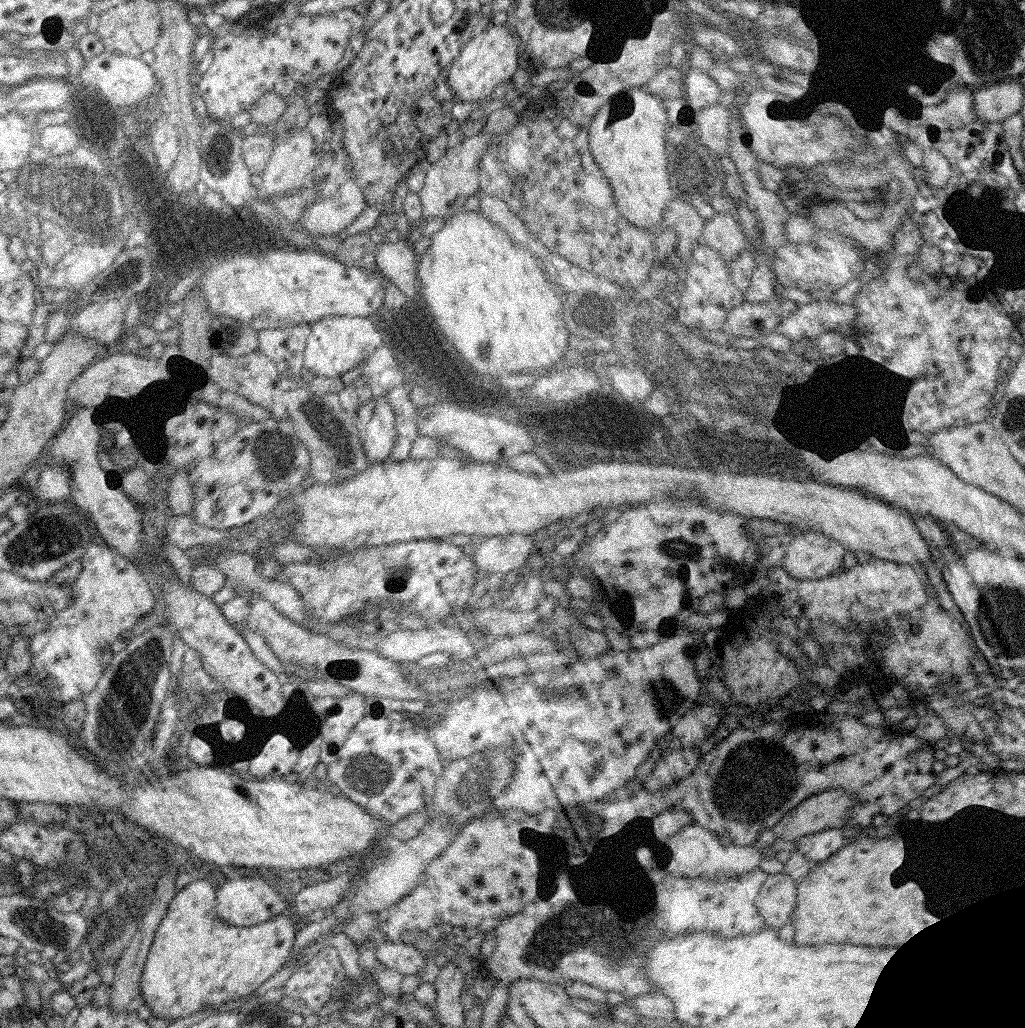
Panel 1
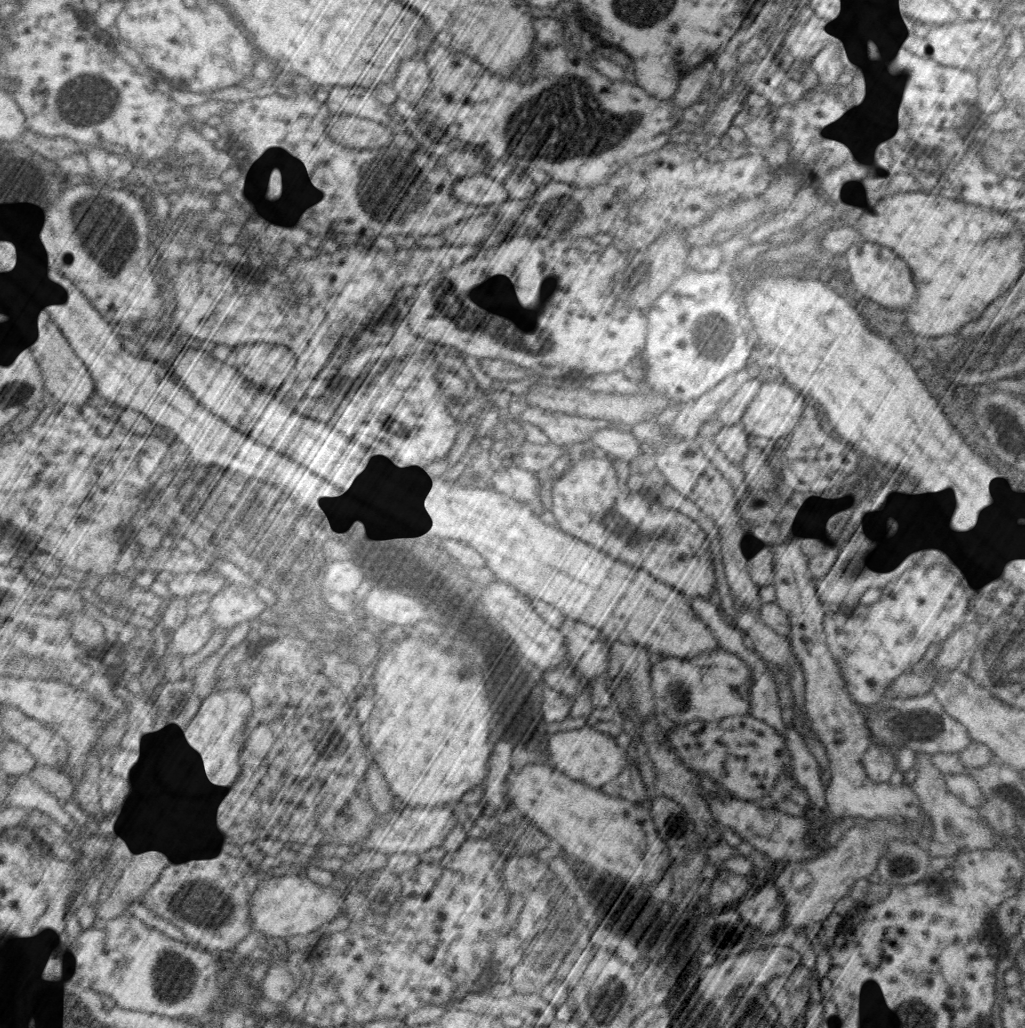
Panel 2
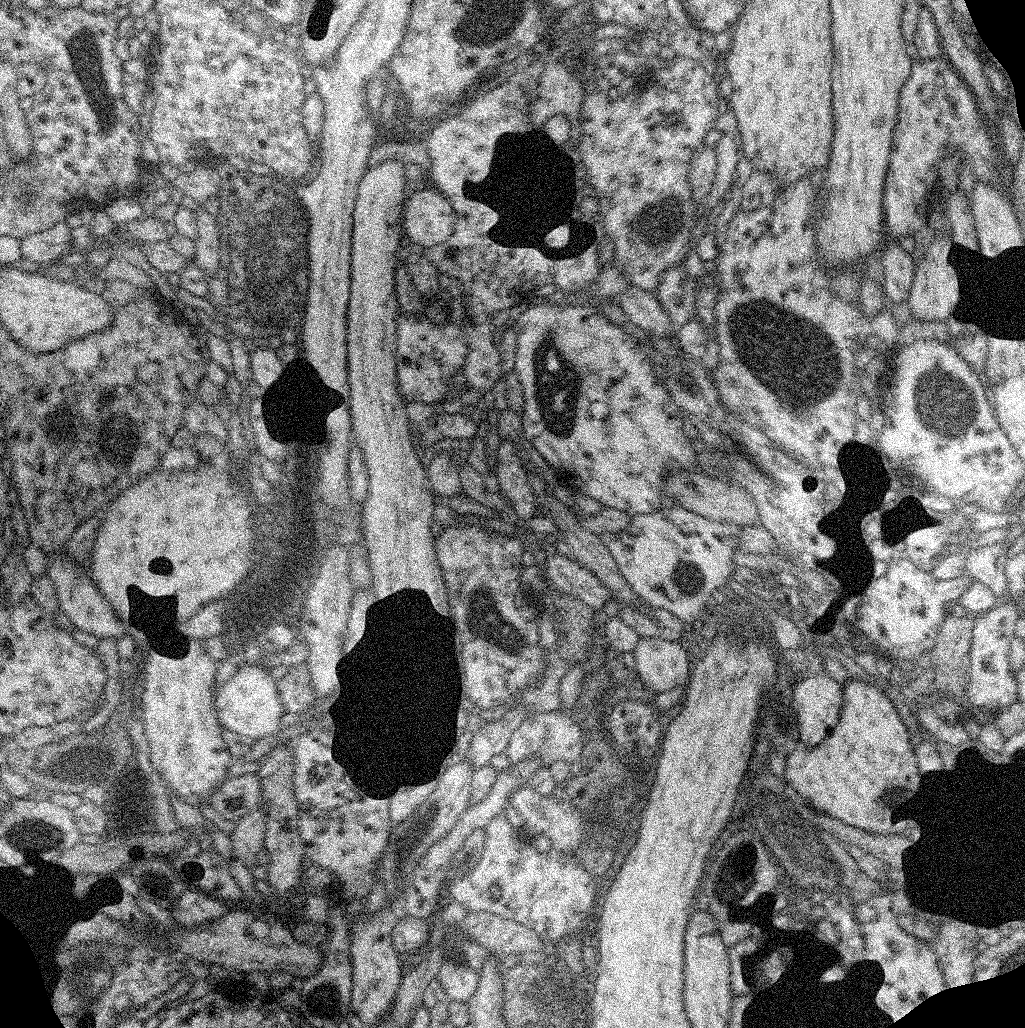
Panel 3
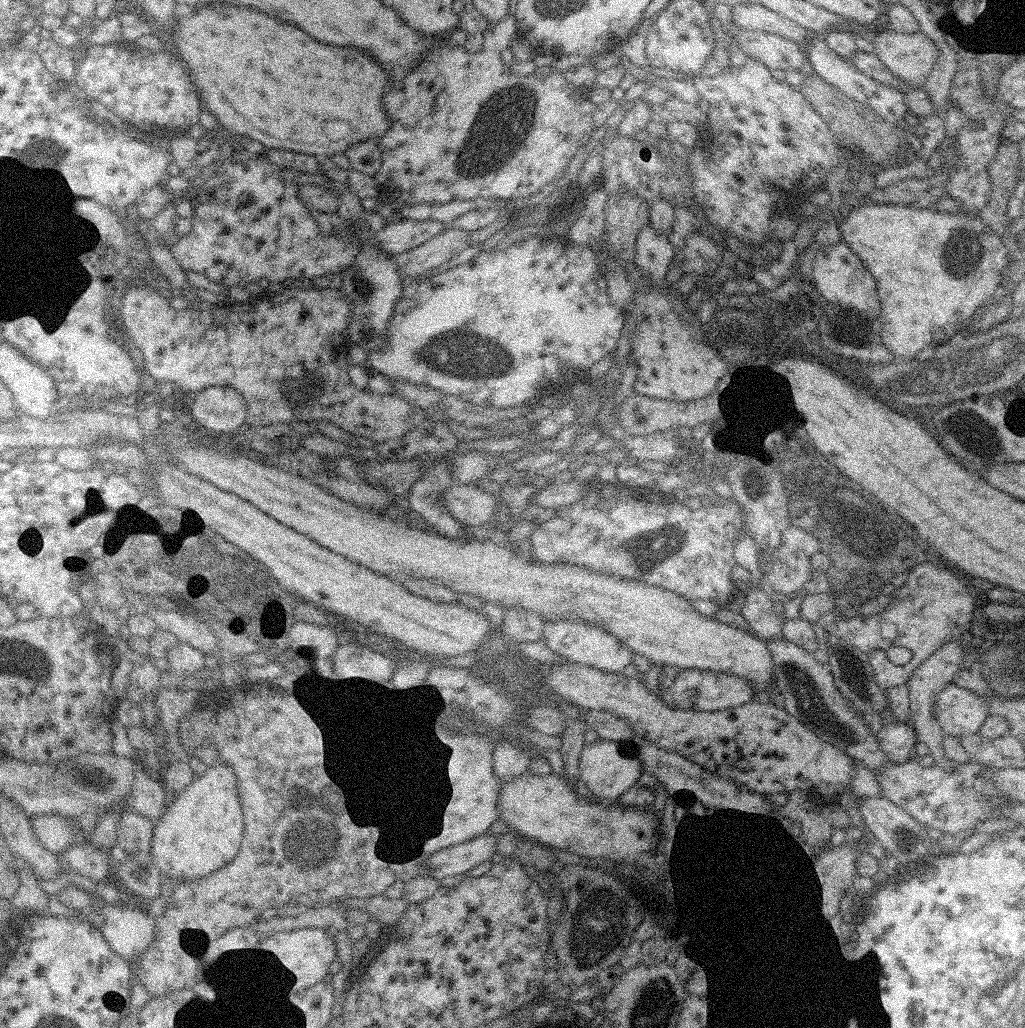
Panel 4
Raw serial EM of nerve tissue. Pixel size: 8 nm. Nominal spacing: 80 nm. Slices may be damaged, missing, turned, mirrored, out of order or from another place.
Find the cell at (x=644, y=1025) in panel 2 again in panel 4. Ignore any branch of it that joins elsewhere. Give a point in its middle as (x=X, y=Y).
(x=695, y=1014)

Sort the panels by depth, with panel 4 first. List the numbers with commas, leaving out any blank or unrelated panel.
4, 3, 2, 1

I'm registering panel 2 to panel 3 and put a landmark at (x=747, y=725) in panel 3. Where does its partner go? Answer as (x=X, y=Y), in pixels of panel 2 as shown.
(x=867, y=351)

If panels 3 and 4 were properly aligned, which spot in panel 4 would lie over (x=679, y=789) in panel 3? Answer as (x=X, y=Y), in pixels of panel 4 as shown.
(x=877, y=463)

